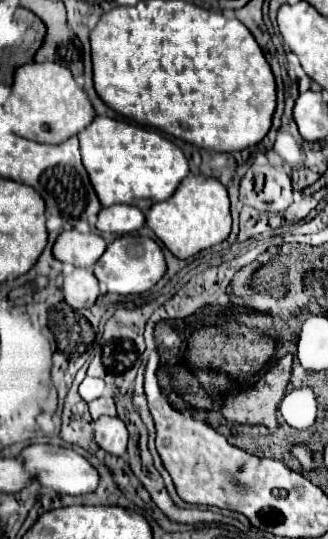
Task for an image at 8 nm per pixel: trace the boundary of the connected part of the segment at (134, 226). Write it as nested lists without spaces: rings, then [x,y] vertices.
[[[112,205],[98,213],[96,229],[102,233],[126,235],[138,231],[144,225],[144,213],[134,205]]]

